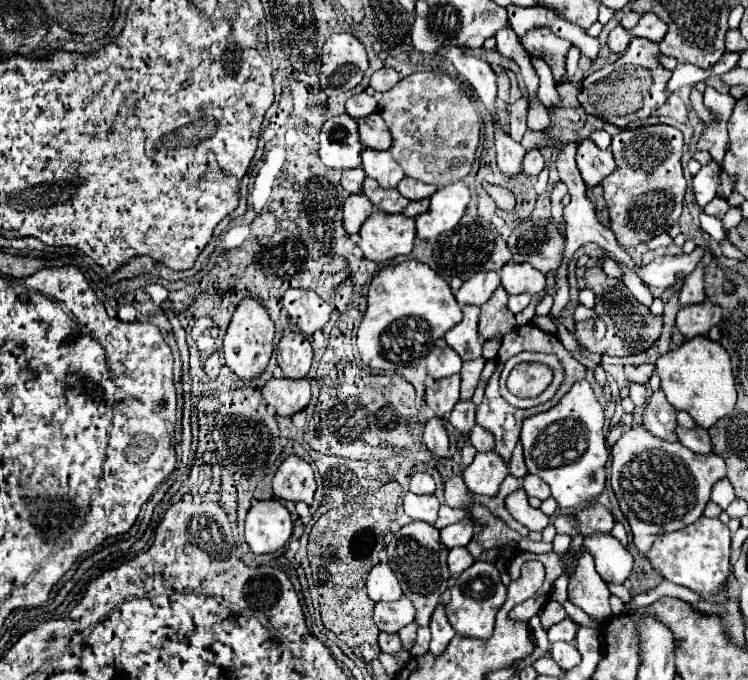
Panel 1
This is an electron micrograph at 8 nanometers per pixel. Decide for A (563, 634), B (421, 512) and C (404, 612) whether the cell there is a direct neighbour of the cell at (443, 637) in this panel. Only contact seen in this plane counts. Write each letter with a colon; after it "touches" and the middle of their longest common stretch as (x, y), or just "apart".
A: apart
B: apart
C: apart

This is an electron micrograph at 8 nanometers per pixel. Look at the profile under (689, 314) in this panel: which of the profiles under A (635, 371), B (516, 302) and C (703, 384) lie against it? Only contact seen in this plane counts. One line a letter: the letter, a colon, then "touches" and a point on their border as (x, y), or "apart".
A: apart
B: apart
C: touches (695, 336)

